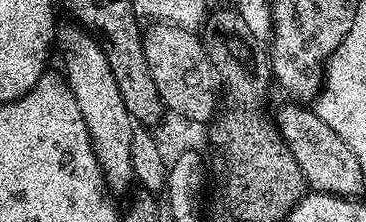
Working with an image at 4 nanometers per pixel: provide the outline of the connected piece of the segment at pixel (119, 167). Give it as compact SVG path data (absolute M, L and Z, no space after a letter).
M77 25L61 28L60 43L66 50L66 71L64 79L69 91L76 97L76 105L88 125L90 139L94 142L94 152L102 170L102 178L111 192L126 191L135 182L132 169L132 133L135 122L128 109L124 109L124 97L116 89L116 77L108 65L108 57L102 52L102 45L88 31Z

